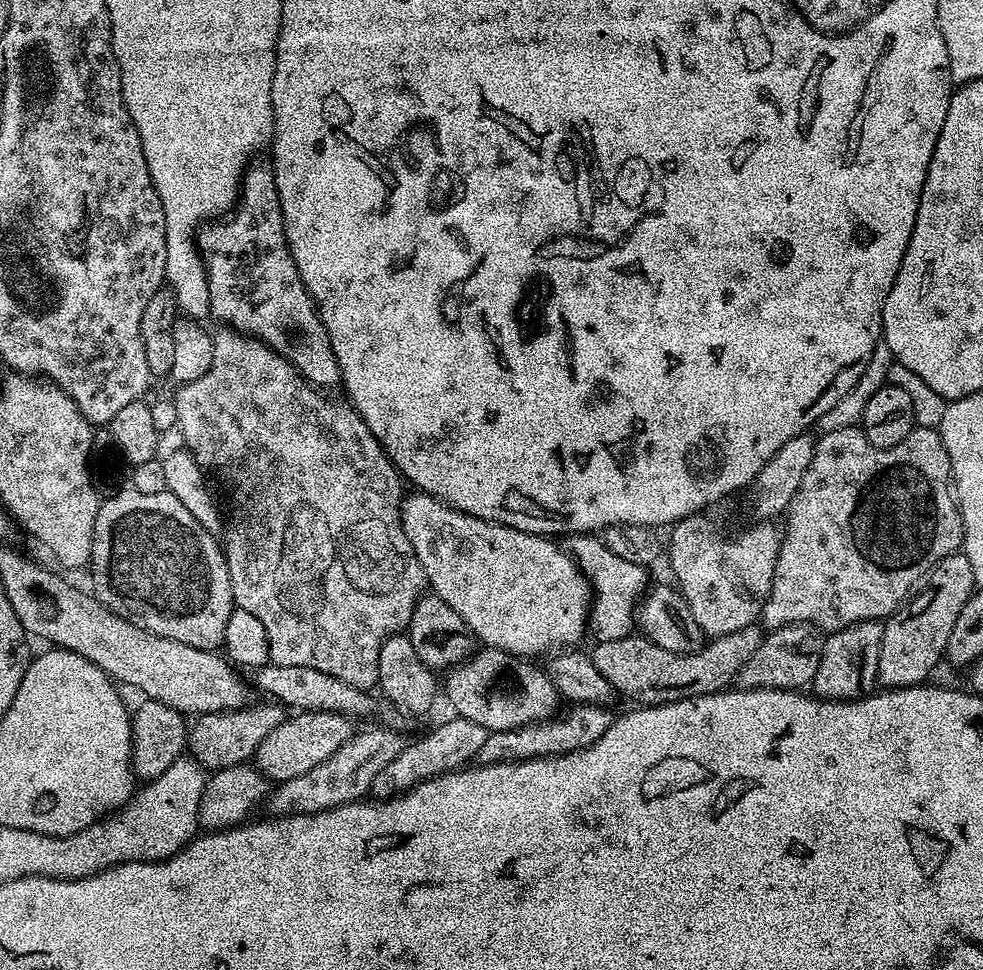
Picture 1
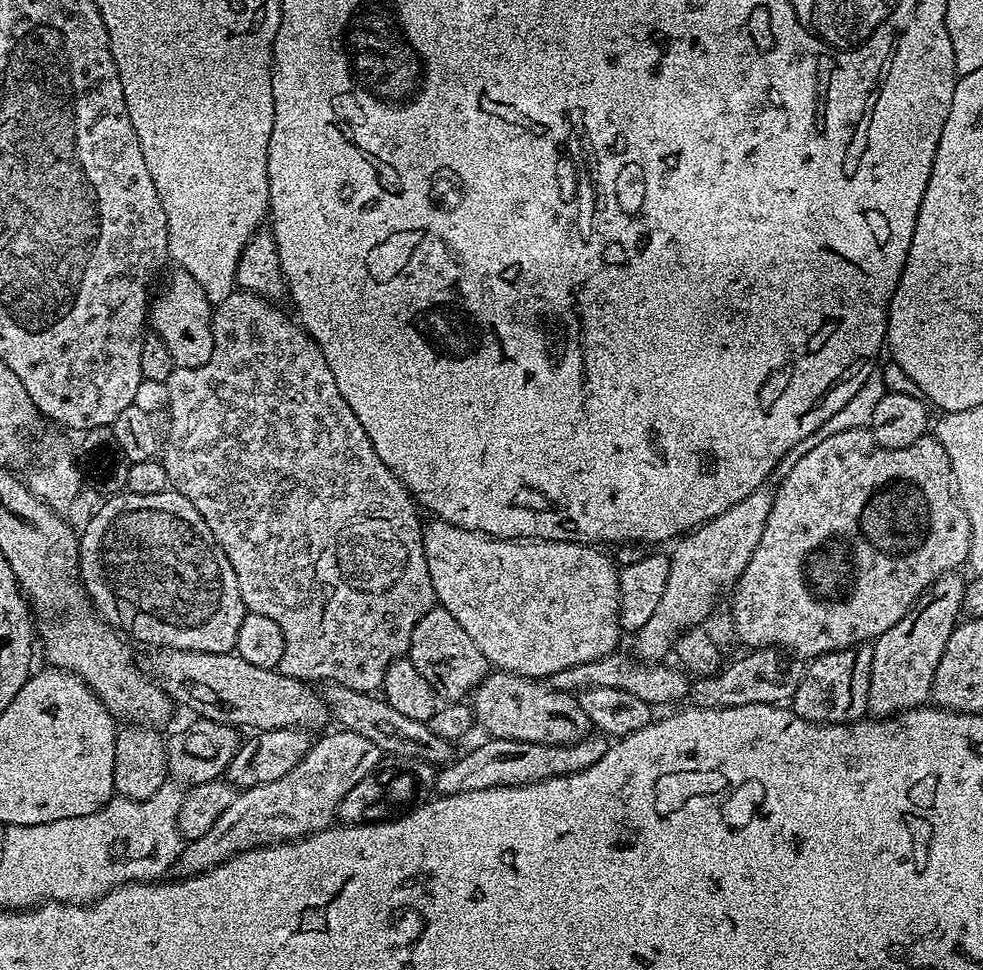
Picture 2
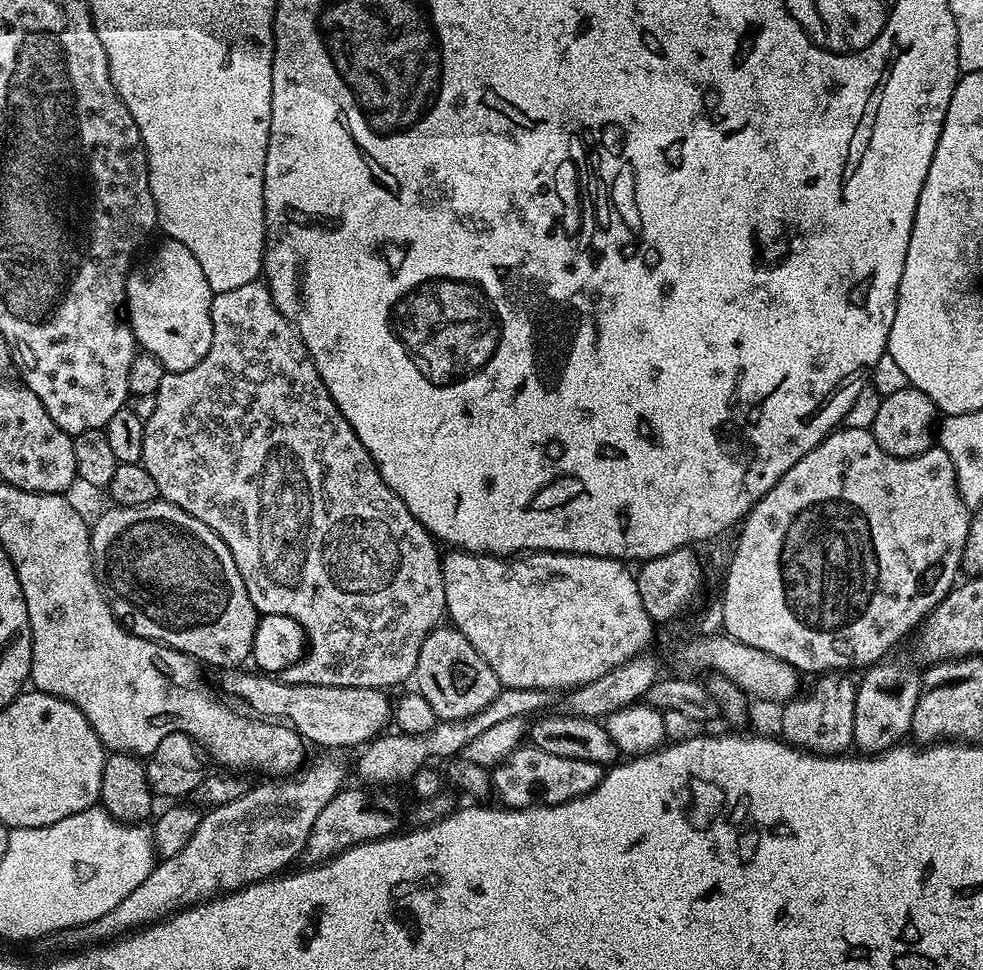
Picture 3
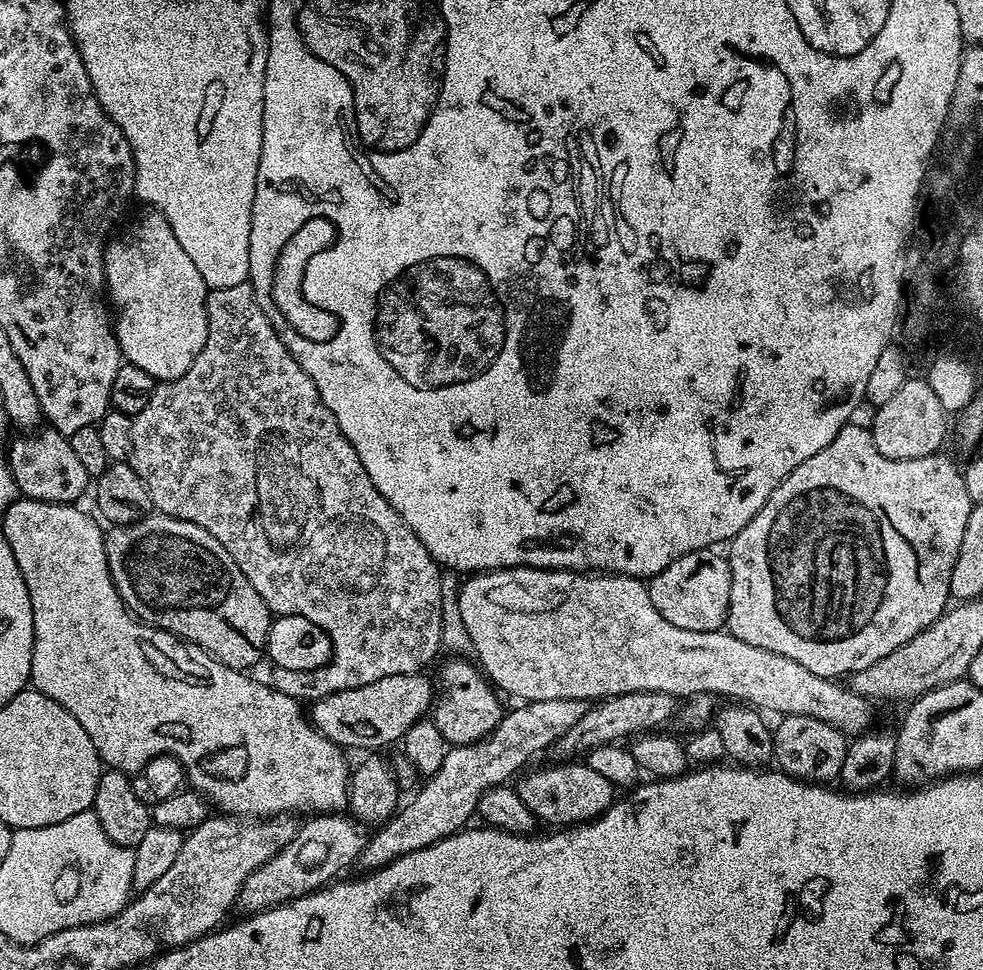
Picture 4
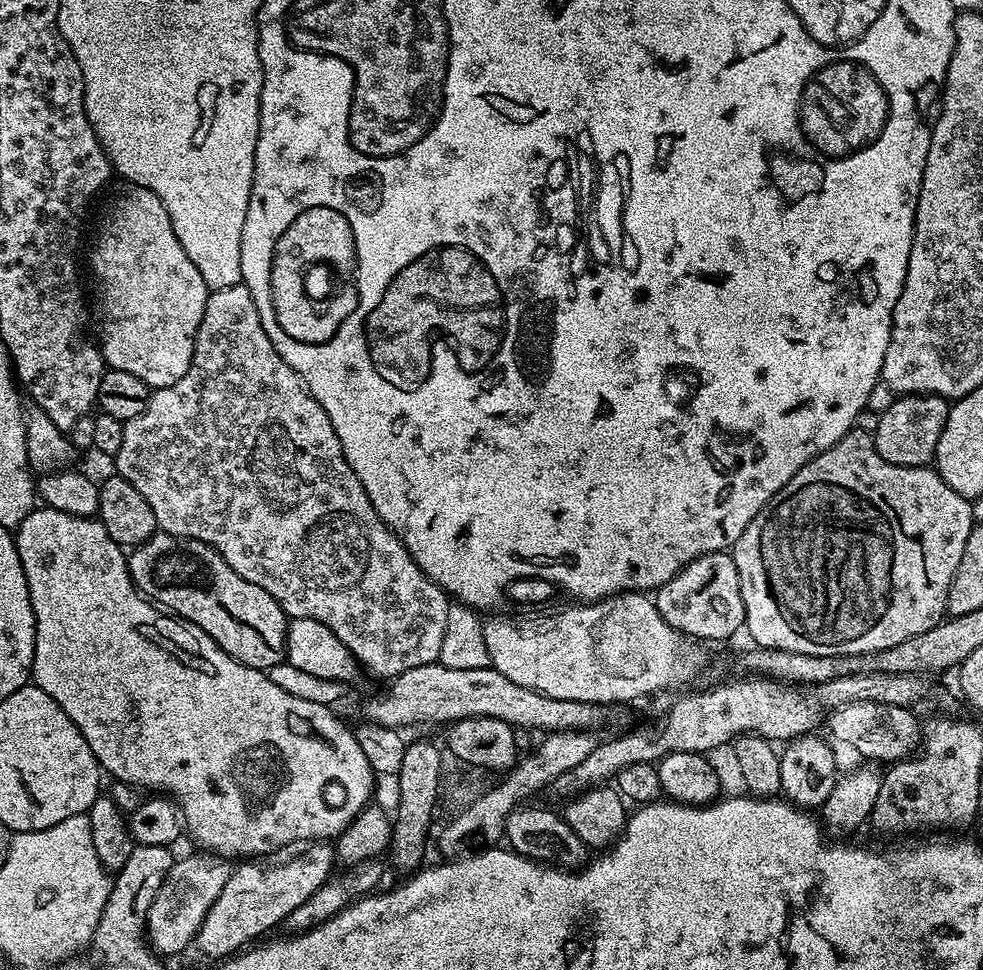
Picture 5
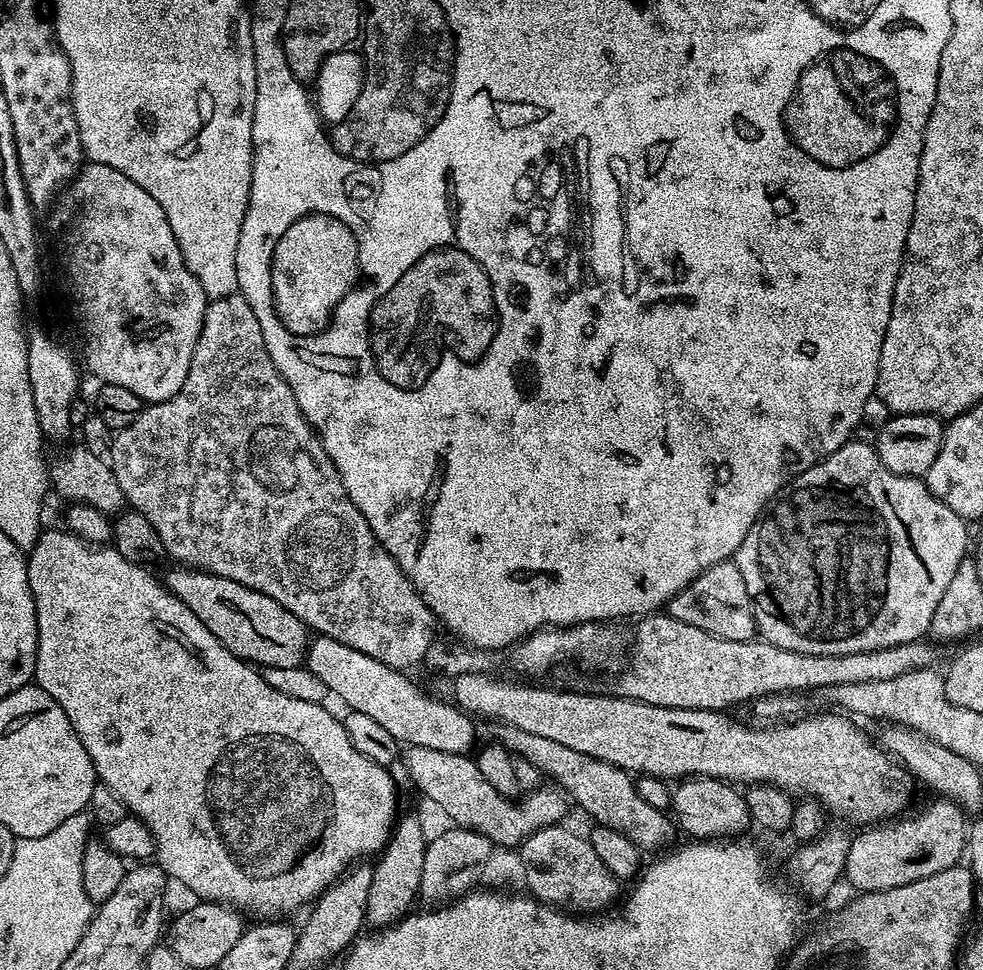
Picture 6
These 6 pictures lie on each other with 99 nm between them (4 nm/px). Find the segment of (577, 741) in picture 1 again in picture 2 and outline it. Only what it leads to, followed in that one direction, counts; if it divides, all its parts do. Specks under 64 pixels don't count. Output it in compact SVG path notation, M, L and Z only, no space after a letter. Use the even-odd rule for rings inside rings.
M593 734L570 746L546 746L538 742L491 738L485 741L485 744L470 749L461 760L455 759L437 771L434 785L436 796L457 796L470 790L517 788L523 784L537 784L555 776L569 776L594 766L594 762L598 762L610 746L609 737L603 734Z

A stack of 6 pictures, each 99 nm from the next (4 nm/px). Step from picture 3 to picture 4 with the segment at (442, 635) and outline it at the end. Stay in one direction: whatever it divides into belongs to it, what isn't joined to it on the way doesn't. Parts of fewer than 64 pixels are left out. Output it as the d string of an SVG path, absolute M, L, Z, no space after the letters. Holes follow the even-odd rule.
M448 660L440 668L439 692L435 697L430 718L438 726L442 738L446 738L449 746L478 743L500 725L506 711L505 705L500 705L501 697L497 689L483 671L469 660Z

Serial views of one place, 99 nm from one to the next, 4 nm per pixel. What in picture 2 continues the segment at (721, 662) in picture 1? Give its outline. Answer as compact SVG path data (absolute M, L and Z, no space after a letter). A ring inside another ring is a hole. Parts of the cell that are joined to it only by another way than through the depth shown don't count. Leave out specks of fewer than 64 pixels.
M613 654L603 656L594 662L588 662L582 666L574 666L570 670L562 670L558 674L547 677L546 682L550 690L559 692L571 692L579 694L587 688L617 688L626 690L626 694L635 694L642 698L642 702L653 706L659 704L679 705L680 699L687 697L690 692L690 676L687 671L679 667L671 668L668 662L647 662L638 659L635 655L620 656Z

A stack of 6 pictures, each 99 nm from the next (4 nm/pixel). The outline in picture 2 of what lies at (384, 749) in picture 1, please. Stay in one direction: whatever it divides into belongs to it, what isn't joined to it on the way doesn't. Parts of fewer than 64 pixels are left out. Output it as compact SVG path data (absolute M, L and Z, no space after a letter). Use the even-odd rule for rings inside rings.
M335 731L329 736L322 737L321 740L317 739L306 754L306 758L302 758L302 762L298 762L298 766L290 770L290 774L278 778L275 782L243 789L237 794L234 802L230 802L230 806L223 812L222 818L218 818L218 822L214 822L214 826L210 826L210 830L206 830L202 838L185 843L182 854L174 865L175 871L184 878L197 876L199 872L210 870L240 852L265 848L268 844L286 844L302 840L329 827L337 819L336 811L342 798L346 798L346 794L350 794L350 790L354 790L354 786L358 786L358 782L362 782L366 774L373 772L382 763L382 753L378 746L374 746L374 742L362 738L362 734Z

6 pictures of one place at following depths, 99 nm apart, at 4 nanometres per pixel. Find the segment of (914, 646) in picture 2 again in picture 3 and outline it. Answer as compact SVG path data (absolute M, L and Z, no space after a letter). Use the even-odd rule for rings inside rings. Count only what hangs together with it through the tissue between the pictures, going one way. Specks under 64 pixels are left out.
M885 658L871 665L861 675L865 676L856 684L852 742L864 754L875 754L893 748L912 731L914 706L918 706L918 698L922 691L922 676L910 665L892 659Z

